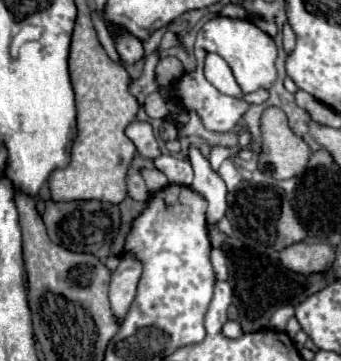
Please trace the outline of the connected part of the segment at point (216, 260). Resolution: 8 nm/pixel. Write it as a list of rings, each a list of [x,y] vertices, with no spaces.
[[[213,249],[211,251],[211,261],[213,261],[213,267],[215,267],[217,279],[225,281],[227,279],[227,259],[225,259],[225,253],[221,249]]]

